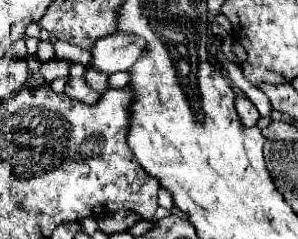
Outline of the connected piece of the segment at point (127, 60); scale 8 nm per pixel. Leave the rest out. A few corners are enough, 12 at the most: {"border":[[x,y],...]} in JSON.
{"border":[[112,33],[92,45],[88,69],[128,71],[144,51],[136,35]]}

